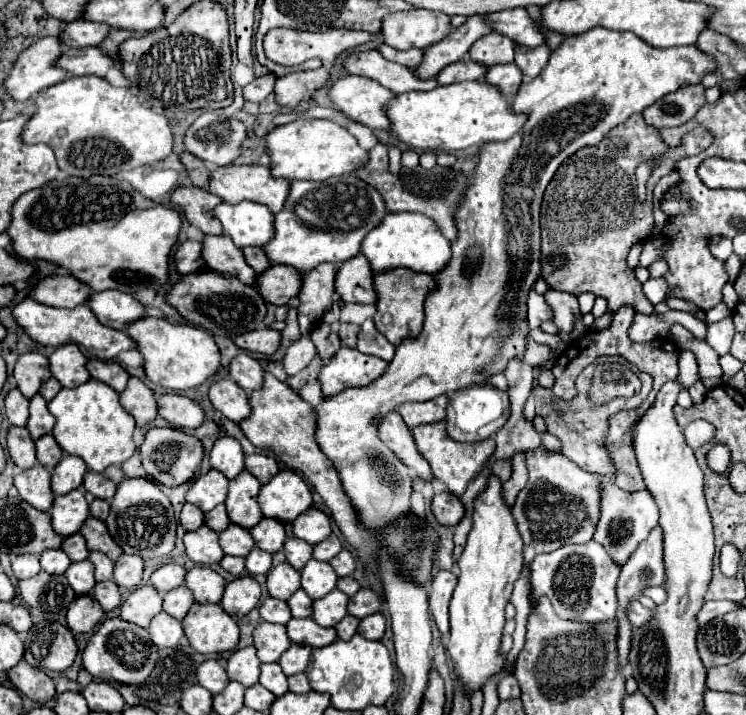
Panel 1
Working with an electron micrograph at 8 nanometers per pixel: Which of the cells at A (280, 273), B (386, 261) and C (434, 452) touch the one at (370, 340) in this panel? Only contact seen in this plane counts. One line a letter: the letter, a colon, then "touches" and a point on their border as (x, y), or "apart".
A: apart
B: apart
C: apart

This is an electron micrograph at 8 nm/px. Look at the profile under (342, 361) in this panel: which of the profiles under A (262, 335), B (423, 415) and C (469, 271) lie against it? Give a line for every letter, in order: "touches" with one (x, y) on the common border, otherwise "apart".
A: apart
B: apart
C: touches (359, 386)

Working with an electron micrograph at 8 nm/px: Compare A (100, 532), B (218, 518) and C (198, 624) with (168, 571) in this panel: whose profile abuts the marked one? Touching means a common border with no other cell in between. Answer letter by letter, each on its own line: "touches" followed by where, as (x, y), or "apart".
A: apart
B: apart
C: apart

